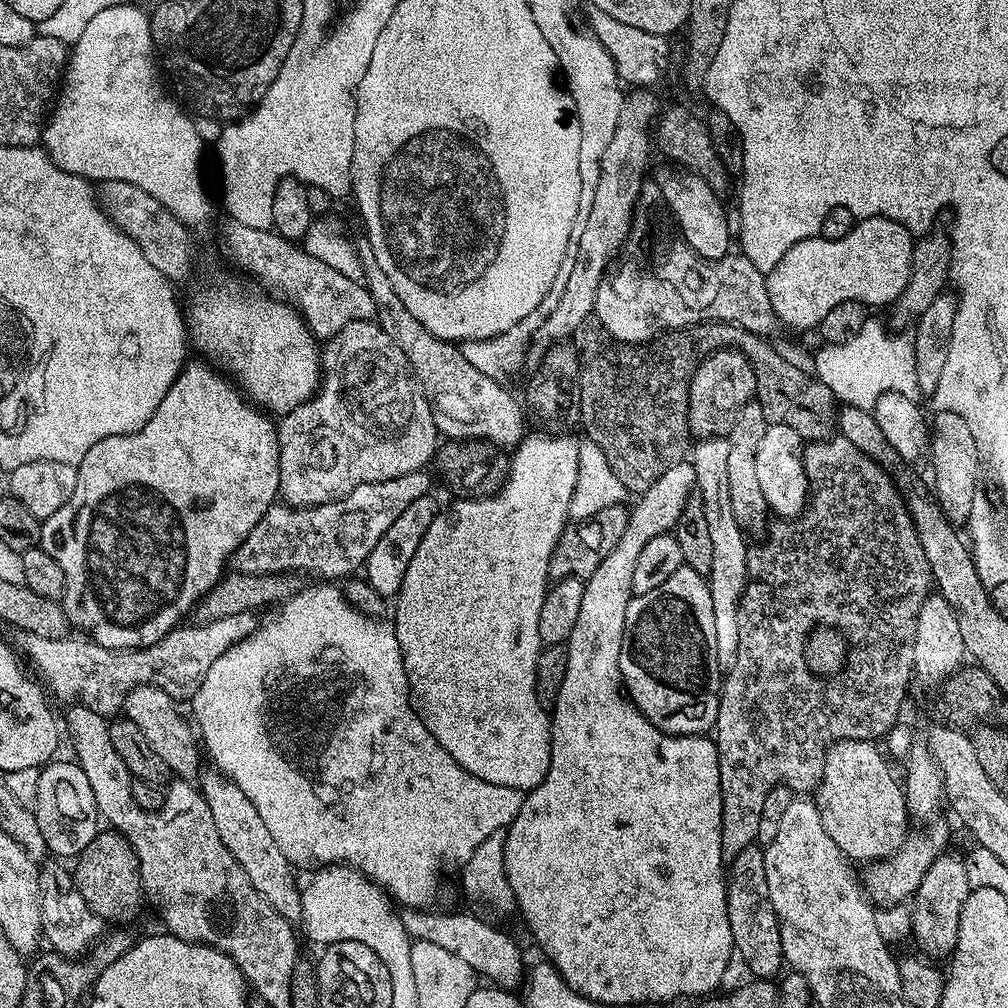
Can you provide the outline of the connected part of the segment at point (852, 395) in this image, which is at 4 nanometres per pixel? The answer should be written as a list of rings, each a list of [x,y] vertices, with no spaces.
[[[870,318],[854,338],[841,344],[824,344],[814,352],[816,379],[835,394],[841,405],[872,412],[879,396],[896,388],[896,330],[885,324]]]

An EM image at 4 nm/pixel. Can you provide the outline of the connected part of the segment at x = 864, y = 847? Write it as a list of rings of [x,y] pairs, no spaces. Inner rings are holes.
[[[838,740],[828,745],[824,754],[824,773],[819,788],[814,792],[814,803],[820,811],[822,826],[826,826],[826,834],[834,838],[838,850],[842,850],[849,861],[864,860],[875,862],[893,856],[903,846],[910,835],[910,817],[908,803],[899,779],[892,777],[892,768],[884,761],[877,745],[870,740]]]

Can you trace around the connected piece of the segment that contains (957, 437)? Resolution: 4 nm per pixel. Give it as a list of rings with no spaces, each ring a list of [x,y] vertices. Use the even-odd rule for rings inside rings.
[[[936,412],[930,420],[932,458],[931,487],[934,489],[936,503],[944,512],[944,517],[953,526],[961,526],[973,519],[972,507],[976,504],[976,482],[982,472],[980,445],[976,443],[974,434],[970,434],[970,426],[962,414],[953,412]],[[936,487],[936,488],[935,488]]]

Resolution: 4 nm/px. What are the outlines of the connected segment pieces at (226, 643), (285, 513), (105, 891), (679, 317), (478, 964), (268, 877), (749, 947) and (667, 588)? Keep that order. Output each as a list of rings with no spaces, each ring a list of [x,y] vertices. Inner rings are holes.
[[[244,612],[218,618],[208,623],[193,623],[193,628],[177,628],[166,638],[149,648],[103,648],[87,638],[51,640],[25,635],[19,651],[32,659],[32,664],[44,675],[43,683],[64,696],[80,695],[79,703],[100,716],[112,718],[123,709],[125,700],[142,684],[153,684],[170,694],[177,702],[187,701],[202,686],[210,666],[226,654],[231,644],[242,642],[255,634],[257,613]]]
[[[421,470],[386,482],[370,482],[350,490],[340,500],[309,508],[293,508],[283,502],[273,504],[238,546],[235,571],[246,575],[309,572],[321,576],[319,579],[324,582],[336,582],[339,576],[351,577],[355,568],[365,567],[374,546],[394,526],[402,510],[433,491],[428,474]]]
[[[115,830],[97,831],[96,836],[75,857],[74,879],[76,889],[86,898],[86,906],[94,910],[101,920],[111,922],[116,926],[124,926],[140,912],[142,904],[142,885],[140,882],[140,863],[136,852],[132,849],[132,842],[127,840],[121,832]]]
[[[653,182],[645,183],[644,188],[640,192],[636,211],[632,214],[632,228],[628,231],[628,236],[624,240],[624,246],[620,249],[620,255],[616,257],[598,286],[598,292],[594,298],[594,315],[596,319],[602,322],[604,329],[614,339],[620,340],[623,344],[646,344],[649,340],[655,340],[657,336],[664,335],[665,332],[671,332],[678,328],[690,328],[694,324],[702,324],[709,320],[721,320],[727,324],[742,326],[759,336],[771,337],[773,335],[771,332],[778,328],[778,321],[774,314],[774,306],[770,306],[770,294],[768,293],[768,282],[765,273],[760,272],[758,266],[754,266],[754,262],[750,262],[750,258],[746,258],[742,254],[735,255],[727,254],[721,257],[720,260],[706,260],[700,257],[681,236],[677,223],[673,219],[673,214],[668,208],[663,194],[660,193],[658,185]]]
[[[404,910],[399,913],[399,918],[413,941],[432,942],[450,954],[456,954],[481,977],[489,976],[493,985],[512,990],[520,979],[520,983],[525,979],[526,968],[524,972],[519,946],[510,937],[468,912],[440,912],[435,916],[432,910]]]
[[[216,770],[211,771],[205,771],[199,777],[198,787],[204,793],[204,801],[210,806],[210,814],[214,814],[218,838],[222,838],[226,850],[230,850],[242,870],[246,870],[246,878],[250,878],[254,890],[258,890],[258,894],[270,902],[272,909],[290,921],[299,921],[302,917],[302,884],[296,881],[297,869],[288,861],[286,854],[282,854],[274,838],[270,838],[270,830],[266,822],[262,822],[258,810],[254,810],[254,802],[250,802],[250,798],[246,798],[246,794],[242,794],[242,790],[238,790],[238,786],[227,776]]]
[[[754,843],[746,846],[746,850],[731,857],[730,867],[726,872],[726,887],[728,889],[730,934],[739,959],[740,956],[744,959],[744,964],[752,971],[753,977],[761,980],[772,980],[779,977],[780,967],[783,969],[786,961],[782,950],[780,925],[776,922],[774,906],[770,902],[770,890],[766,886],[764,848],[760,844]]]
[[[687,566],[674,570],[662,586],[650,594],[633,596],[626,606],[626,626],[620,651],[620,673],[636,709],[650,723],[670,736],[702,736],[711,733],[718,718],[722,683],[722,662],[716,656],[714,642],[714,606],[708,581]]]

